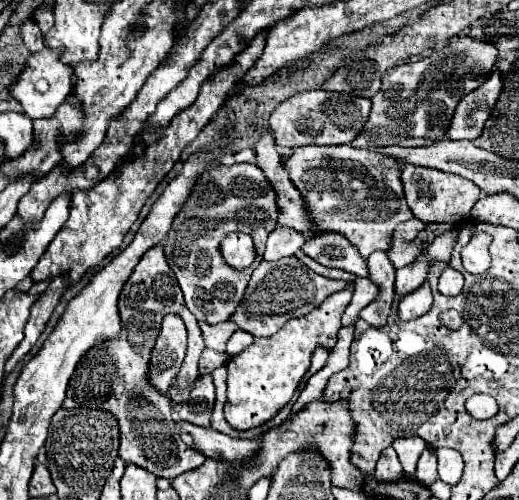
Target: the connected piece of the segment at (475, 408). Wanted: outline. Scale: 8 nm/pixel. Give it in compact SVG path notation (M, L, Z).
M477 394L466 400L467 412L477 420L489 419L498 412L496 400L487 394Z

